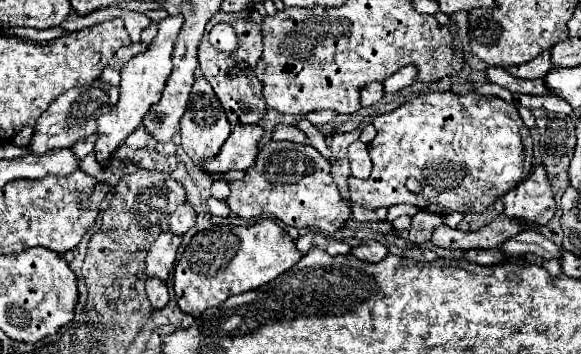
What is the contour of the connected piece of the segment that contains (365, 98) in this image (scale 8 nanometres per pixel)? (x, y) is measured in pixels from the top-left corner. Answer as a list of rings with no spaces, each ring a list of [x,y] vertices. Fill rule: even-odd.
[[[369,82],[361,92],[361,106],[371,106],[383,98],[383,82]]]

